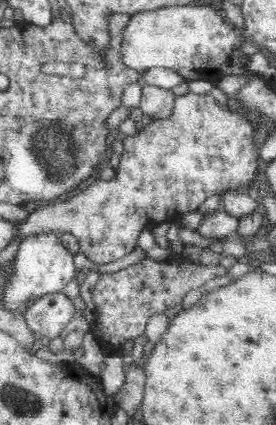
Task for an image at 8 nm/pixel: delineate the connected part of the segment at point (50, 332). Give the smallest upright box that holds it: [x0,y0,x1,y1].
[21,291,76,340]

